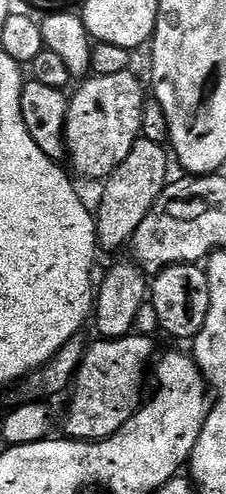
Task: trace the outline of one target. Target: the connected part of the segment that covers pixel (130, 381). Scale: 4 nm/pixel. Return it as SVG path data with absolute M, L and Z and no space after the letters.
M131 333L119 339L99 338L86 348L86 356L72 384L70 412L65 434L79 441L97 441L116 434L144 406L142 390L155 362L155 340L149 335Z

